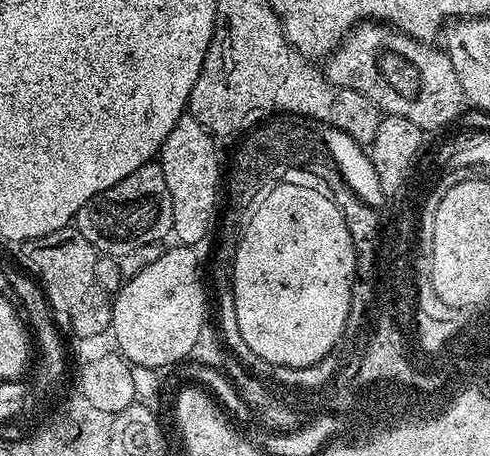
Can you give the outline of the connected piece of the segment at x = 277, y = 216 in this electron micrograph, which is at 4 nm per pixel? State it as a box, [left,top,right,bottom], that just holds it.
[235,189,352,367]

